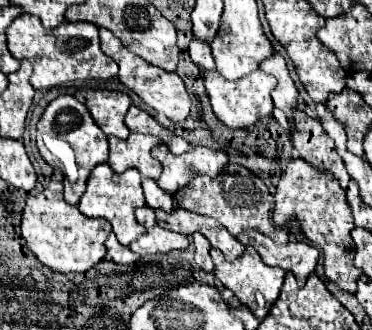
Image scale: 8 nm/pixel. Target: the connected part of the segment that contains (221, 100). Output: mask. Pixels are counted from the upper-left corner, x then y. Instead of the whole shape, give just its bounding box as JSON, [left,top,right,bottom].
[205,69,275,129]

